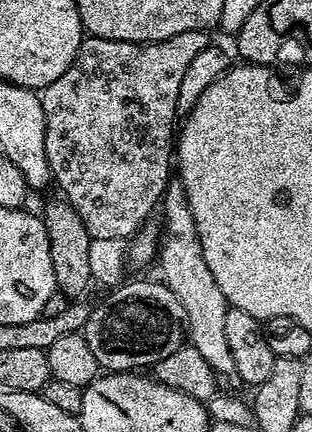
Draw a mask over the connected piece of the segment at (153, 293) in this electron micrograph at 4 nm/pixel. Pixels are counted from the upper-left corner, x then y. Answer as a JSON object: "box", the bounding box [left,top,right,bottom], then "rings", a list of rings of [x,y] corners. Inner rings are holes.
{"box":[84,280,187,373],"rings":[[[134,280],[131,284],[122,282],[113,290],[107,291],[108,294],[102,301],[94,304],[84,335],[92,354],[96,354],[99,369],[107,373],[146,370],[160,362],[160,358],[168,358],[168,354],[180,350],[183,344],[187,343],[184,306],[180,306],[176,294],[172,294],[166,284],[154,280]]]}

